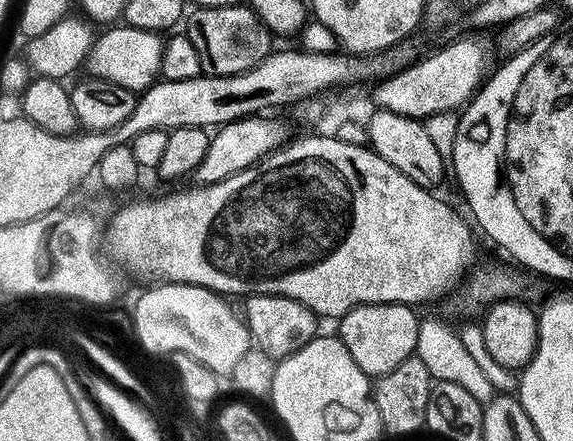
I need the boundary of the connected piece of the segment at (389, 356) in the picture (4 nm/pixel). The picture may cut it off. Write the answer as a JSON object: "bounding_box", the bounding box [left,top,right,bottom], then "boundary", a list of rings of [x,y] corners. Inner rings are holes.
{"bounding_box":[337,305,419,379],"boundary":[[[357,305],[349,309],[337,322],[337,336],[342,338],[348,355],[356,359],[356,367],[371,379],[383,377],[388,371],[400,367],[404,359],[415,356],[419,314],[408,305]]]}

